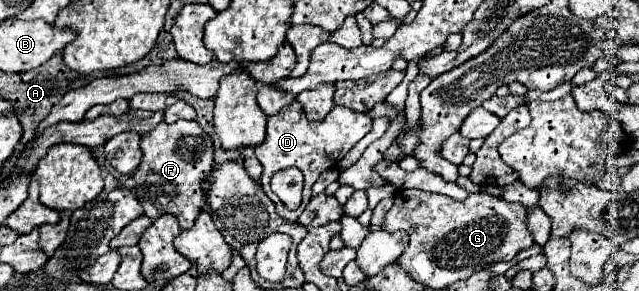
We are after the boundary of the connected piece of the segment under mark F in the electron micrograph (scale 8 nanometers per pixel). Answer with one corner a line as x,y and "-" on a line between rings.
177,120
175,124
159,122
153,130
141,136
143,160
133,174
135,196
141,202
145,216
159,218
161,214
173,214
181,228
193,228
203,202
205,180
213,170
213,140
197,122

